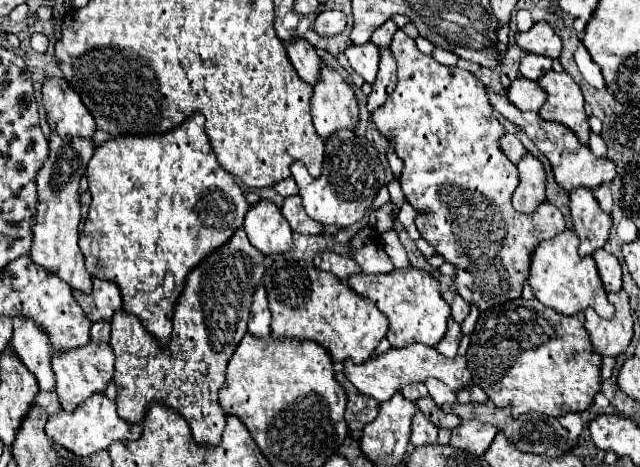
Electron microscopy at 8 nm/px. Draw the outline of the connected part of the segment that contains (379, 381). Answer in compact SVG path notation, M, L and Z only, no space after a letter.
M408 345L402 349L388 349L382 355L374 355L368 361L360 363L360 365L352 365L352 361L344 361L342 365L344 375L348 381L364 395L374 397L376 401L388 401L396 391L400 391L406 383L412 381L424 381L426 377L436 377L440 381L444 381L446 385L450 385L452 389L462 389L470 383L470 373L466 367L466 357L456 355L454 359L446 359L440 357L440 353L436 353L434 347L428 345Z

